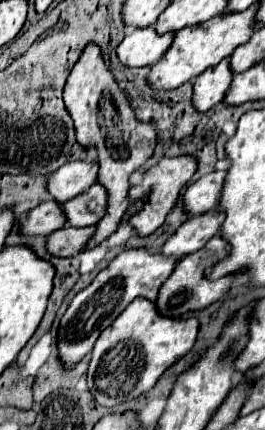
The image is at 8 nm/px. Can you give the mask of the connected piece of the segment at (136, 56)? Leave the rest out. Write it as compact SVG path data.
M154 27L132 29L116 47L116 55L126 67L154 65L154 61L158 61L158 57L162 57L162 53L166 53L170 47L170 37L174 37L174 33L158 37L158 33L154 33Z

